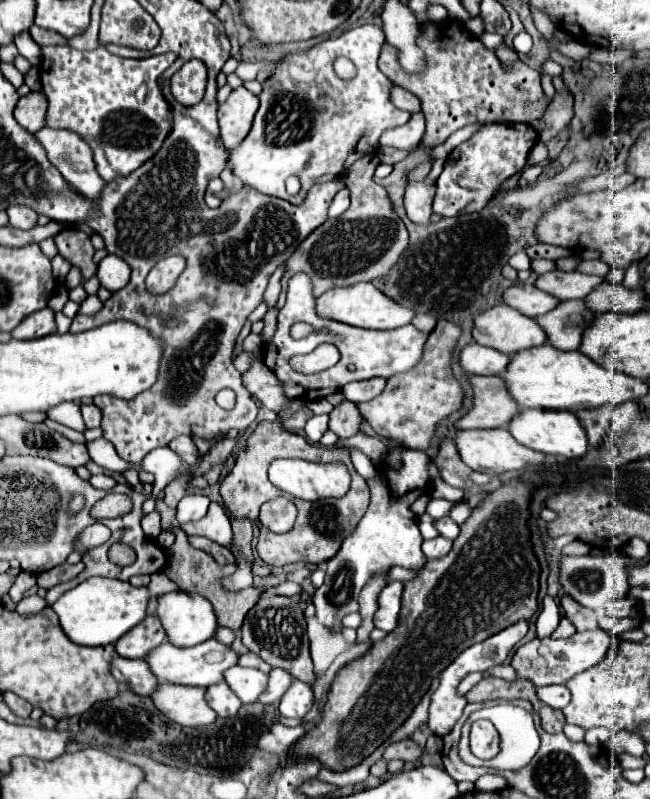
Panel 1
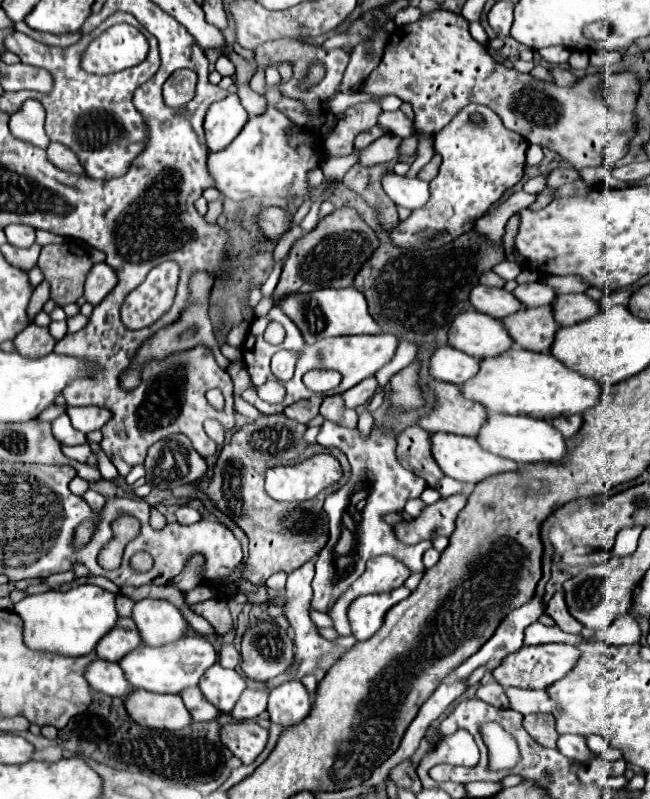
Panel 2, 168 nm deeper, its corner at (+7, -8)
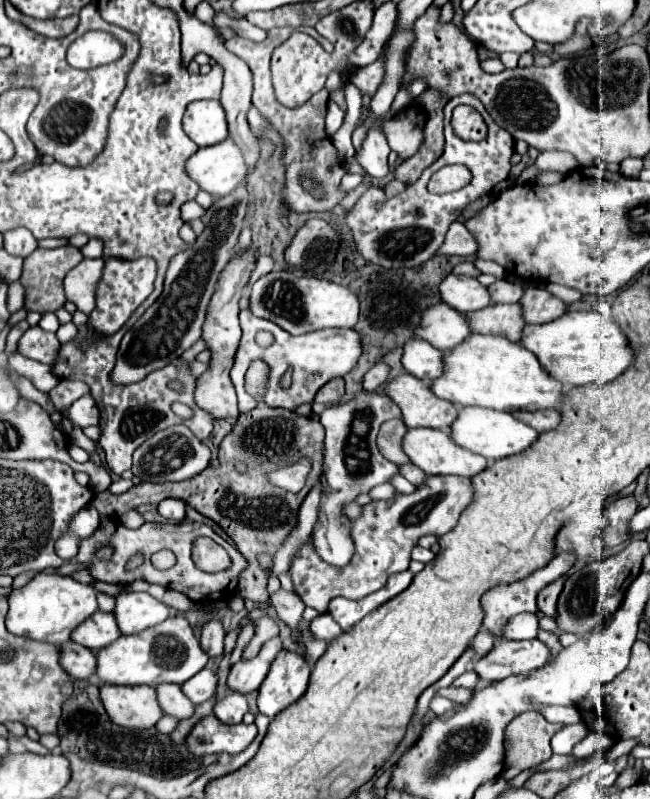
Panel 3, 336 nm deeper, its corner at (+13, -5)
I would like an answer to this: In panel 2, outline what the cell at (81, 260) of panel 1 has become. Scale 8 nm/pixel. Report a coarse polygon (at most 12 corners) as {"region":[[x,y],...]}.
{"region":[[74,243],[42,247],[38,265],[60,307],[82,297],[92,261]]}

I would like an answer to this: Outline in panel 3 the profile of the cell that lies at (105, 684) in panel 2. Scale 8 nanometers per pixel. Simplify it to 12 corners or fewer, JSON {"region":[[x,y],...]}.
{"region":[[60,646],[60,666],[70,678],[86,680],[96,656],[86,646]]}

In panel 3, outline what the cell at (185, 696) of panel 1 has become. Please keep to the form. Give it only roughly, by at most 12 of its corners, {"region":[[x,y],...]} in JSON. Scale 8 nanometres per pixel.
{"region":[[100,686],[110,720],[152,728],[164,714],[152,686]]}

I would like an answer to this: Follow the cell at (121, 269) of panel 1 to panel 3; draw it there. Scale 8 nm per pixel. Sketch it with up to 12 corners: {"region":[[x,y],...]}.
{"region":[[84,258],[64,280],[66,298],[84,314],[96,306],[104,260]]}

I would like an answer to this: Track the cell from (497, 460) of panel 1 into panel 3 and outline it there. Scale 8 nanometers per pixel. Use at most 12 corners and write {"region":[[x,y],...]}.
{"region":[[406,432],[402,450],[424,474],[476,476],[488,460],[450,432]]}

